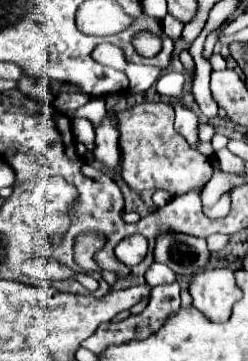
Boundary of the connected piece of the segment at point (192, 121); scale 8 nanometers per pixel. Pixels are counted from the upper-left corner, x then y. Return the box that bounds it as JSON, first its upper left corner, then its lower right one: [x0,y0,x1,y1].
[174,102,198,150]

